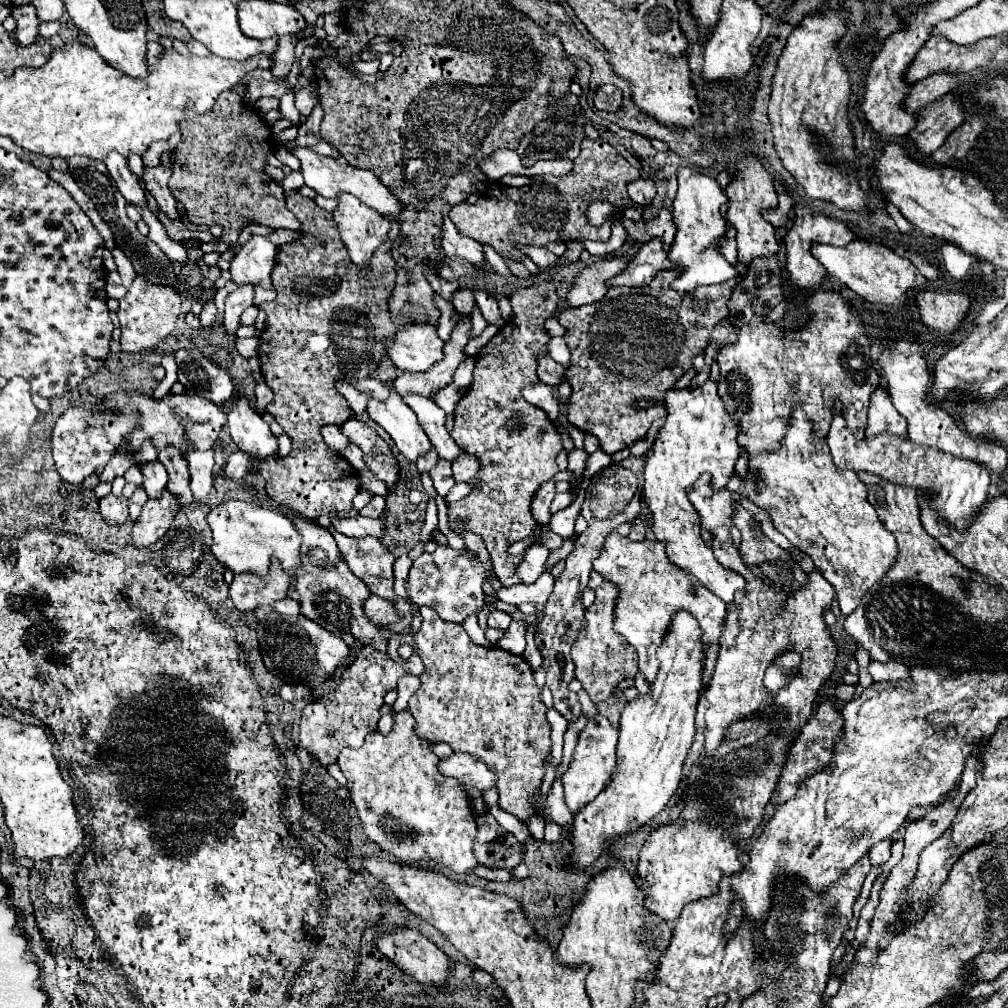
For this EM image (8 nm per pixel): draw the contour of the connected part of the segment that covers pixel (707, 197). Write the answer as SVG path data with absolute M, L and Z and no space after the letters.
M688 166L678 170L678 194L674 198L674 210L672 210L678 232L672 248L668 250L668 260L680 268L680 276L672 282L674 290L684 294L694 294L698 286L720 284L738 276L738 270L724 258L718 246L718 242L724 240L728 232L728 224L720 212L720 208L726 204L728 198L714 178L700 174Z

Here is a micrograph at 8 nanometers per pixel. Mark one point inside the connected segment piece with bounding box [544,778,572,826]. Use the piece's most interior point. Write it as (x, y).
(555, 807)

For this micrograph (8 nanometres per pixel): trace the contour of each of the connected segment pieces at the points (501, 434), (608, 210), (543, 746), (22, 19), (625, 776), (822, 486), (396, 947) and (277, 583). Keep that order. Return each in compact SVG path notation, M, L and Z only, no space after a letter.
M544 282L544 284L536 284L530 288L518 290L510 296L510 304L512 304L516 318L512 322L508 322L502 330L498 330L498 334L478 352L476 368L474 368L474 380L454 410L454 430L450 432L450 436L456 440L456 444L464 452L476 454L480 458L480 464L482 464L478 474L470 480L470 482L482 480L482 486L478 490L474 490L470 496L466 496L464 500L448 506L450 528L460 534L462 526L456 522L460 518L460 520L468 522L464 526L466 530L482 536L502 586L512 586L512 584L520 582L514 574L514 568L516 568L516 564L520 564L522 554L520 556L508 556L506 550L512 542L532 536L532 530L536 526L536 520L530 512L532 496L536 494L540 484L544 484L546 480L550 480L558 472L556 456L562 450L562 438L560 438L554 422L548 420L548 416L544 416L544 412L540 408L528 404L522 396L522 388L526 388L528 384L540 382L540 378L536 376L536 358L540 352L546 352L546 342L550 340L550 336L544 338L544 316L548 320L556 312L554 294L556 294L554 284Z
M594 202L594 204L590 204L590 208L588 208L586 214L588 214L588 218L590 218L590 224L594 224L594 226L604 224L608 218L614 218L614 222L620 218L620 216L614 212L614 206L608 204L608 202Z
M420 608L422 628L416 634L416 648L398 648L401 657L410 657L413 653L424 662L424 672L420 676L420 688L410 698L408 710L416 720L416 734L434 740L446 742L454 752L466 752L480 758L492 772L498 774L498 794L500 808L526 822L536 810L530 796L540 788L544 778L542 760L550 754L550 724L546 720L546 706L540 700L540 688L532 678L532 670L522 656L514 656L502 648L488 648L474 644L462 624L452 624L440 620L432 608Z
M32 4L28 6L16 6L12 8L12 16L18 22L18 30L16 30L16 40L20 44L32 44L38 38L38 26L40 22L36 20L36 10L32 8Z
M678 612L672 618L668 640L658 650L660 672L650 686L650 696L638 696L632 700L620 718L618 738L618 764L608 786L588 802L576 816L570 830L572 850L566 854L560 870L584 870L608 850L618 836L628 836L646 826L676 792L682 766L696 734L696 706L702 696L704 656L700 644L702 630L688 612Z
M794 408L794 416L790 420L792 428L786 438L778 444L778 452L772 456L754 456L748 462L748 494L762 508L772 510L772 522L776 530L780 530L792 546L800 548L808 554L822 576L834 586L840 610L844 616L852 614L860 604L860 598L866 590L870 590L894 564L896 560L896 540L880 522L874 506L866 498L866 486L858 478L854 470L838 470L832 462L830 450L824 442L812 438L812 424L804 416L802 408Z
M398 928L392 930L390 934L384 934L382 938L376 940L376 948L388 956L400 970L404 970L414 982L418 984L428 984L428 986L438 986L440 982L448 980L450 976L450 962L448 956L436 948L428 938L424 938L418 930L410 928Z
M274 560L272 576L260 578L256 574L236 574L230 584L230 598L234 606L242 612L252 612L256 606L274 604L286 598L290 588L290 578Z

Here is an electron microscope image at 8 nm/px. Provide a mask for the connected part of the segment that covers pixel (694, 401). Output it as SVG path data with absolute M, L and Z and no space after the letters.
M704 382L696 390L684 388L676 392L666 392L666 424L660 430L652 454L646 460L644 470L644 500L652 512L652 530L658 542L666 544L666 556L678 568L696 576L710 592L722 598L726 604L734 604L734 594L746 594L746 580L724 568L704 546L700 538L700 516L688 500L688 486L702 474L710 474L710 484L716 490L728 486L736 460L740 456L740 446L736 442L738 424L734 416L724 410L724 404L716 392L716 382Z

